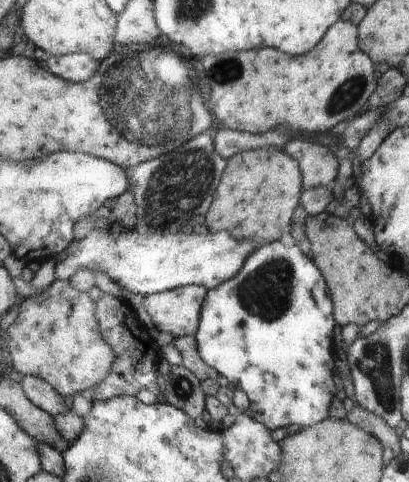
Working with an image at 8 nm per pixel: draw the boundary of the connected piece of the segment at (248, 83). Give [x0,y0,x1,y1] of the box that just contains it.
[201,20,378,136]

